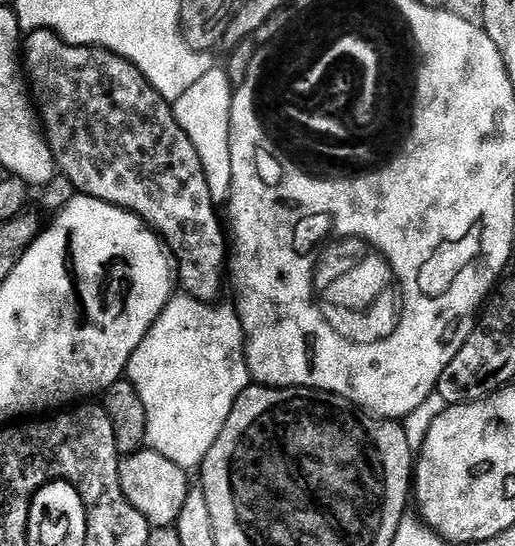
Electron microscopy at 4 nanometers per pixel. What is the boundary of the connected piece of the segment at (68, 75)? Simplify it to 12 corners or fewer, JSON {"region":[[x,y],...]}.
{"region":[[25,36],[73,190],[141,216],[217,300],[228,235],[171,100],[124,57]]}

